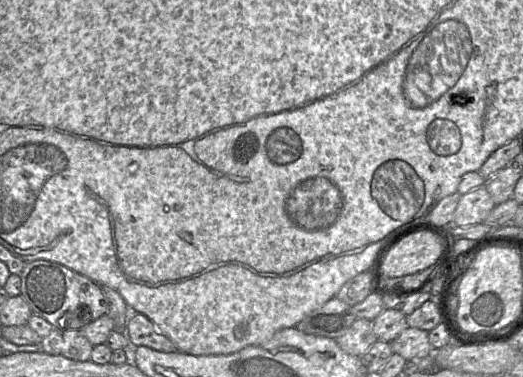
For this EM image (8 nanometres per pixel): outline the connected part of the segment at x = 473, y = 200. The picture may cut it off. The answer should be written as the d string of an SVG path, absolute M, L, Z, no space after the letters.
M485 185L470 190L461 195L453 214L453 224L468 226L483 223L495 205Z

